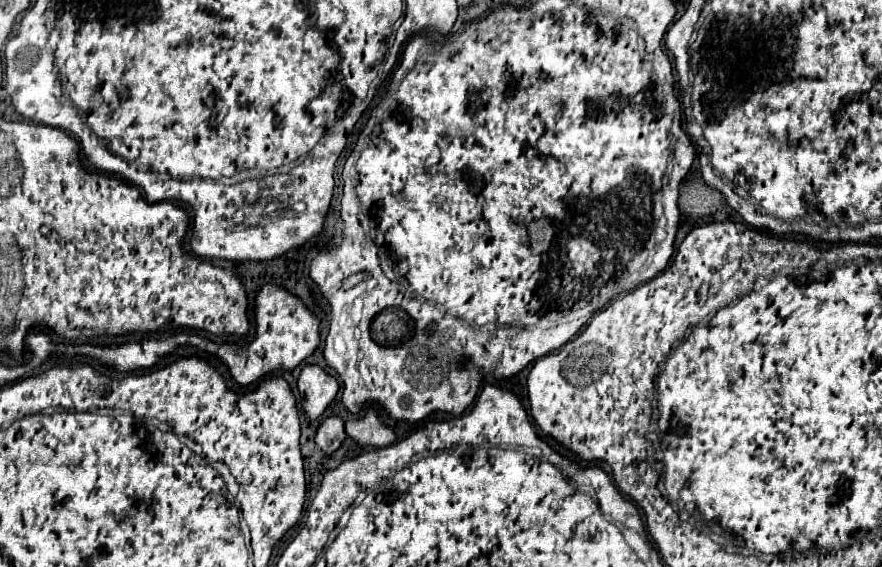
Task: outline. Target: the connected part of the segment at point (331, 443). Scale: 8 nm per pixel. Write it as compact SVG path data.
M328 417L316 431L316 445L324 451L324 453L334 453L342 441L346 439L346 433L344 433L344 421L340 417Z

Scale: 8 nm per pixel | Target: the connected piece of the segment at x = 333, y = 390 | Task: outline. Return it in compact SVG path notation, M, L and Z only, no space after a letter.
M306 365L298 377L300 409L308 421L318 419L338 393L338 381L318 365Z

